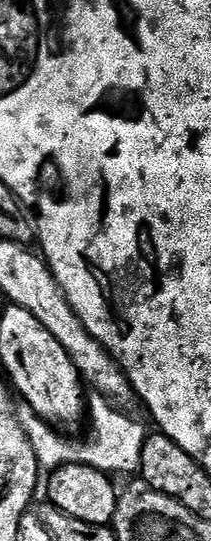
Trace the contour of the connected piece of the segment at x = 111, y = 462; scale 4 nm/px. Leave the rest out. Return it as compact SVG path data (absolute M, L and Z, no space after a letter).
M94 395L88 401L88 425L90 434L86 441L69 441L55 426L47 425L41 417L33 415L25 418L26 434L36 451L36 459L43 470L53 471L61 465L91 465L107 475L114 473L130 473L139 468L142 463L142 448L148 436L145 429L134 417L129 417L126 411L115 407L106 397Z

